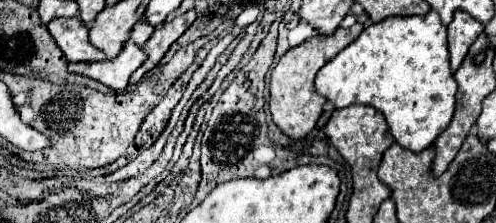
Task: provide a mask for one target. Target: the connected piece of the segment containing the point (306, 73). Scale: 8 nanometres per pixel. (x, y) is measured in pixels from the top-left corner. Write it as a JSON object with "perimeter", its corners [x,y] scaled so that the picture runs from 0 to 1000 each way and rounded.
{"perimeter":[[[714,103],[706,130],[690,130],[681,121],[677,148],[669,148],[665,166],[629,166],[589,220],[581,220],[565,283],[556,291],[556,309],[548,318],[548,354],[544,354],[544,507],[552,552],[589,623],[609,623],[617,614],[641,552],[645,516],[649,516],[649,471],[653,471],[653,435],[645,435],[633,399],[633,345],[641,327],[641,309],[653,300],[653,283],[661,283],[669,256],[677,256],[702,193],[710,193],[726,148],[730,148],[734,112],[730,103]]]}

